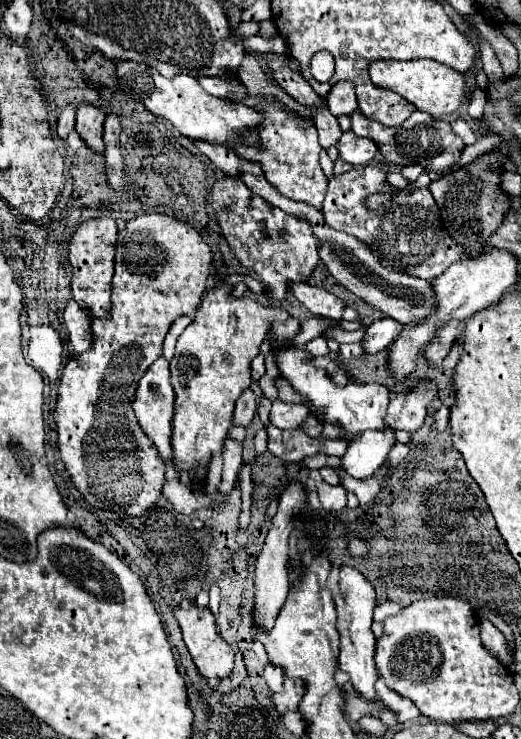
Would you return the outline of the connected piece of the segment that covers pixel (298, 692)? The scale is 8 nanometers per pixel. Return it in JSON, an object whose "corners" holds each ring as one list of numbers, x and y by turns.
{"corners":[[284,678,284,688,276,694,272,694,272,702,274,702,274,708,278,710,278,714,286,714,288,710,298,710,298,704,302,700,302,694,304,694,304,682,298,680,298,678]]}

